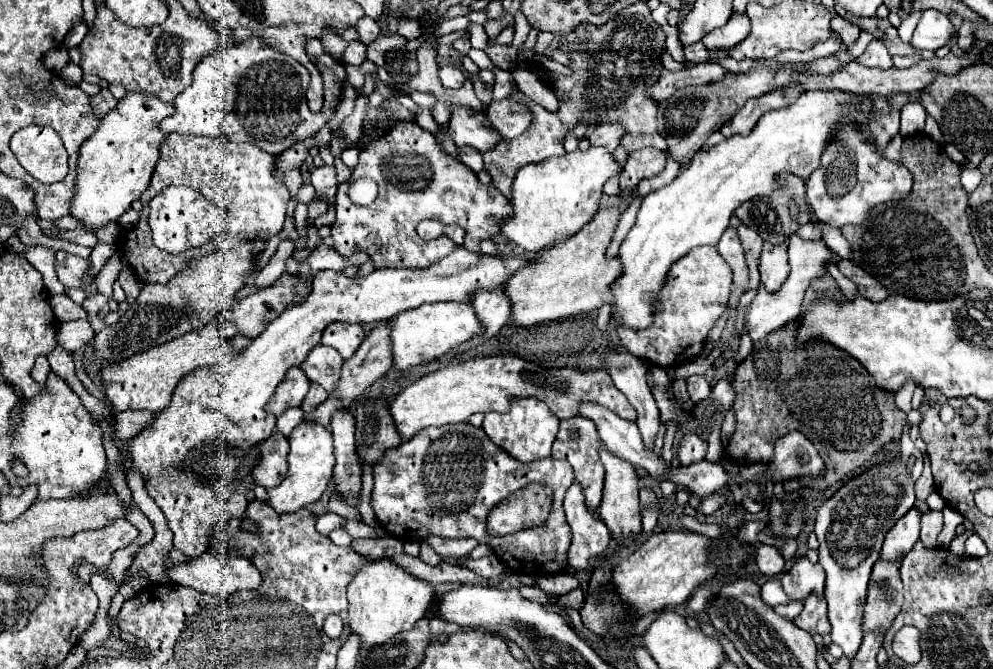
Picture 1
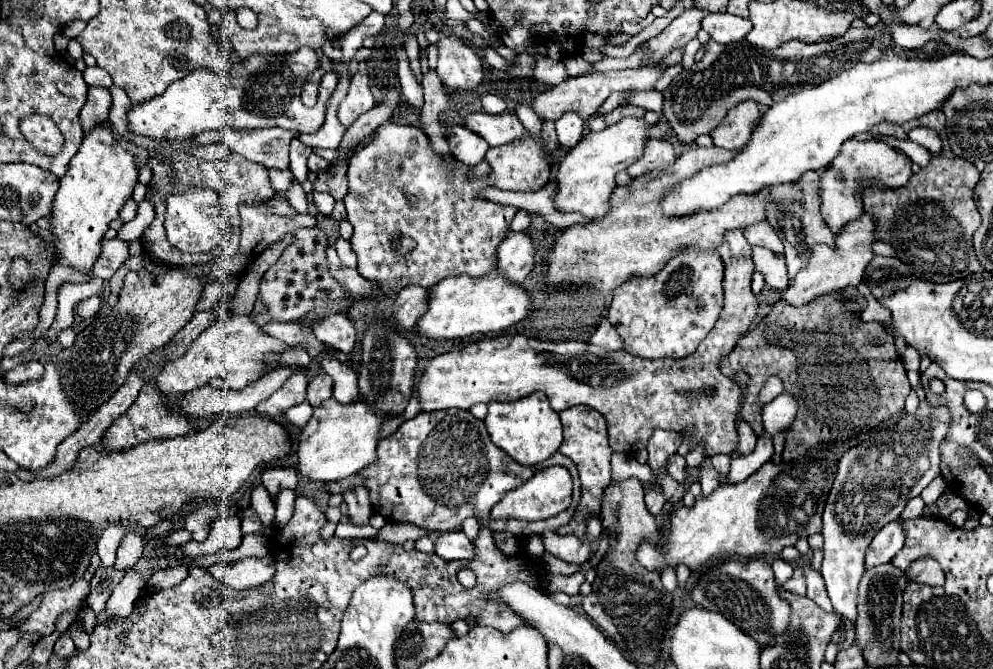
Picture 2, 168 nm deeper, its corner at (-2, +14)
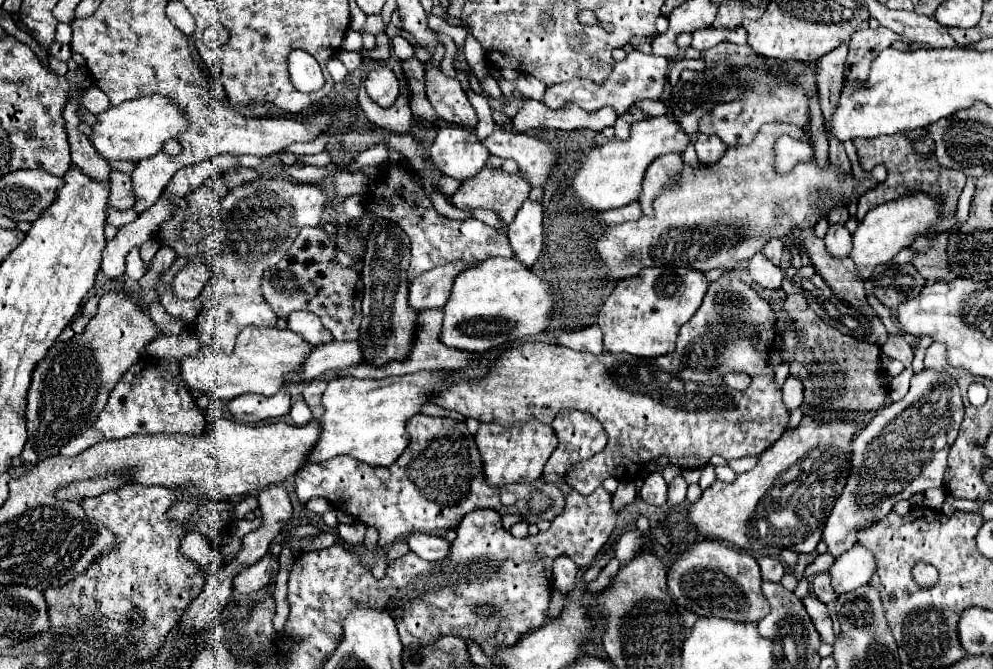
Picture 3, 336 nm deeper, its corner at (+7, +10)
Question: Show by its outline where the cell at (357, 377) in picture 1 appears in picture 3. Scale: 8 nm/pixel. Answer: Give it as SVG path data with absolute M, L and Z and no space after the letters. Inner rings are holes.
M451 261L447 265L439 265L415 277L409 287L411 307L417 311L431 309L431 307L443 307L451 293L451 281L455 281L455 277L463 273L463 269L471 269L475 265L477 263L467 265L467 261Z

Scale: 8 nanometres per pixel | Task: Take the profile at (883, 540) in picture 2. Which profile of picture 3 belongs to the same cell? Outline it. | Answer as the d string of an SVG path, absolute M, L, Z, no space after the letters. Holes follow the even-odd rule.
M861 545L851 547L847 553L837 557L831 573L831 585L835 585L837 595L849 593L861 585L867 585L871 575L875 571L875 557L869 549L863 549Z

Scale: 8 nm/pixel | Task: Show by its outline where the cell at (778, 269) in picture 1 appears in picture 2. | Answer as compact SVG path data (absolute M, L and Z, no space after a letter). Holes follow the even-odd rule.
M752 247L752 259L754 259L756 271L764 275L764 281L768 287L778 291L788 287L788 269L782 255L776 255L764 247Z

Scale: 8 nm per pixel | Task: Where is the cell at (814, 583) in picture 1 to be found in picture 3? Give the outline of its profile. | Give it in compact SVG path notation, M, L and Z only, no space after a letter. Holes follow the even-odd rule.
M807 595L803 599L803 605L817 629L817 633L821 635L821 641L823 643L829 643L833 645L835 643L835 633L833 633L833 627L831 627L831 619L829 619L829 613L827 613L827 605L823 605L817 597L813 595Z

